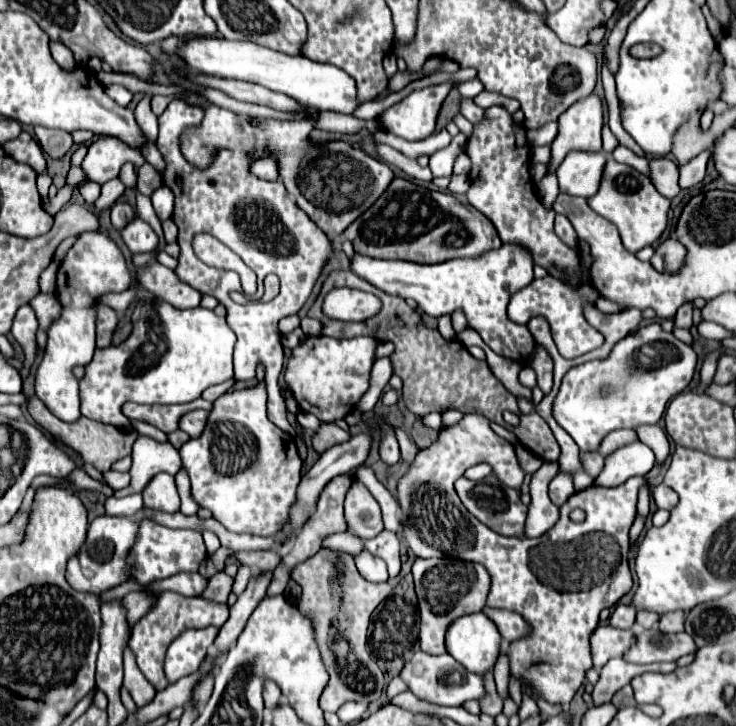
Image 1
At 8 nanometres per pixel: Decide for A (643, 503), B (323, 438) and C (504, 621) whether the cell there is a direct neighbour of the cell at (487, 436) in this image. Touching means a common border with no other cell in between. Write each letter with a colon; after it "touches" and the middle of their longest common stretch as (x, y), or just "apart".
A: touches (637, 498)
B: apart
C: touches (514, 612)

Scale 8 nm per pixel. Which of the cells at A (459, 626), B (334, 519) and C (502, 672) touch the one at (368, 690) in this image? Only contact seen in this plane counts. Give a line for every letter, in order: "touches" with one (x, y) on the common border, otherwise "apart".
A: apart
B: touches (302, 561)
C: apart

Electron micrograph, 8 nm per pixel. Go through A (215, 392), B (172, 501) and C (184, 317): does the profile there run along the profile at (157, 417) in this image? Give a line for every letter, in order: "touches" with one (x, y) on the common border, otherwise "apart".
A: touches (206, 400)
B: apart
C: touches (158, 403)

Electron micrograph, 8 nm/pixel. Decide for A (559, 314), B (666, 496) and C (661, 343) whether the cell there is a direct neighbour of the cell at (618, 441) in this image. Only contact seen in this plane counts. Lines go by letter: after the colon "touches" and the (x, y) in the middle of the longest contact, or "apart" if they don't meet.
A: apart
B: apart
C: touches (611, 432)

